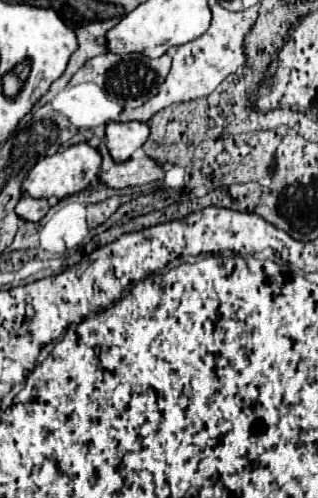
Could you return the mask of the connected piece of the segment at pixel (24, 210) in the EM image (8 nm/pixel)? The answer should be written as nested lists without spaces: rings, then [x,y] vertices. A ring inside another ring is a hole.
[[[22,196],[22,200],[16,206],[16,214],[22,220],[28,220],[28,222],[40,222],[46,216],[48,208],[50,206],[48,206],[48,202],[44,198],[36,200],[36,198],[30,198],[30,196]]]

